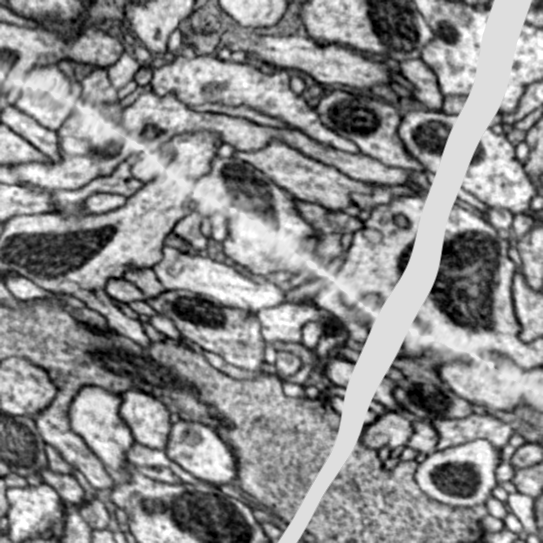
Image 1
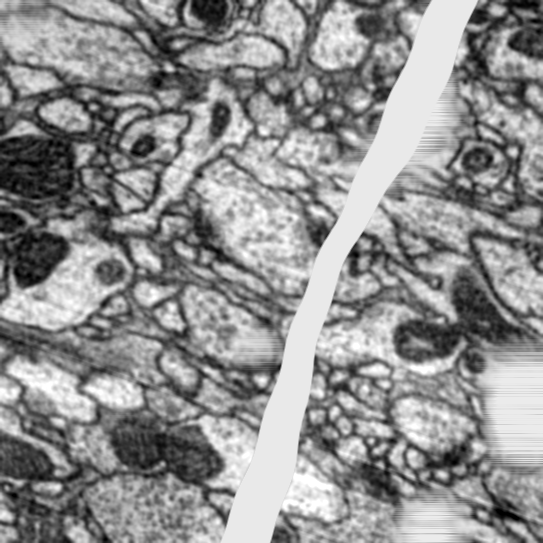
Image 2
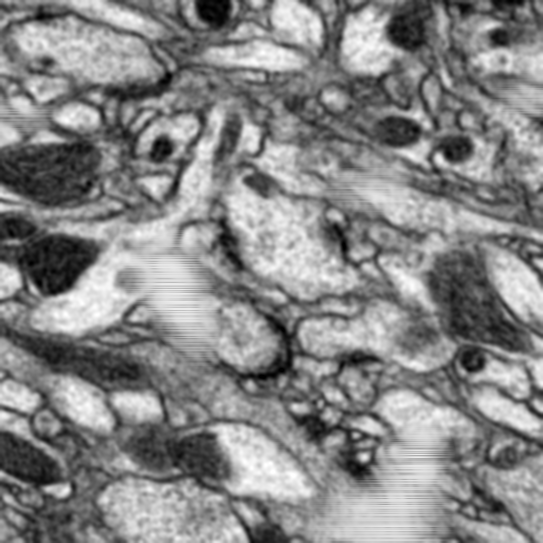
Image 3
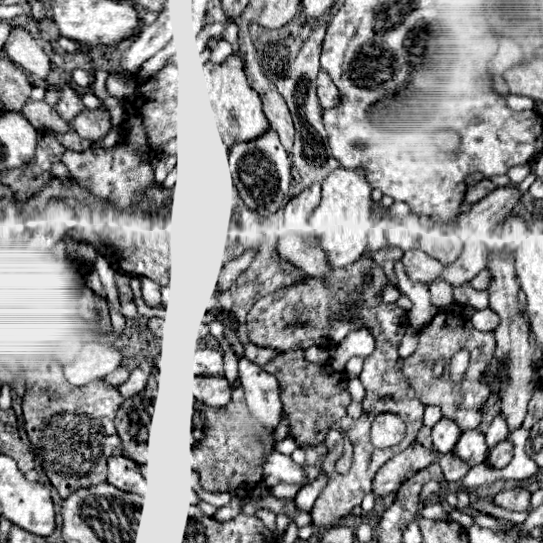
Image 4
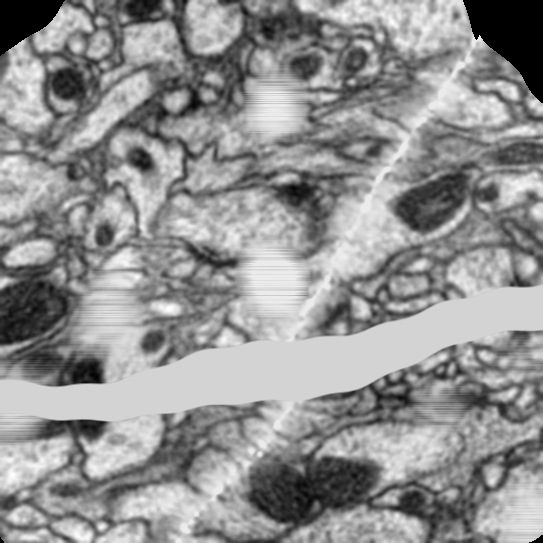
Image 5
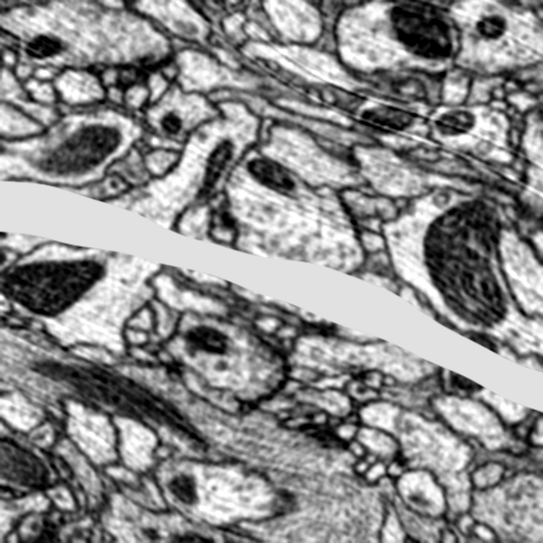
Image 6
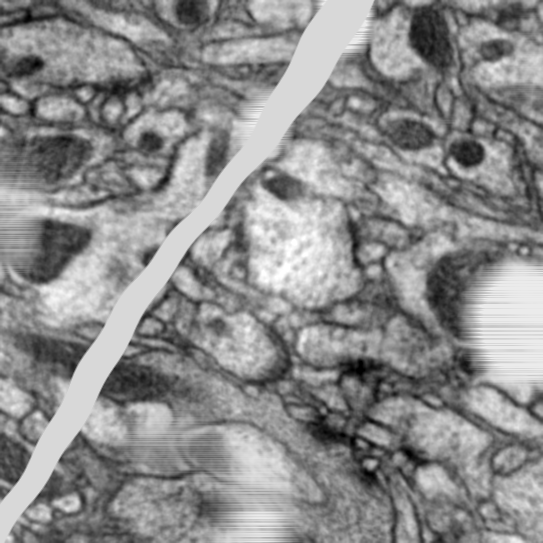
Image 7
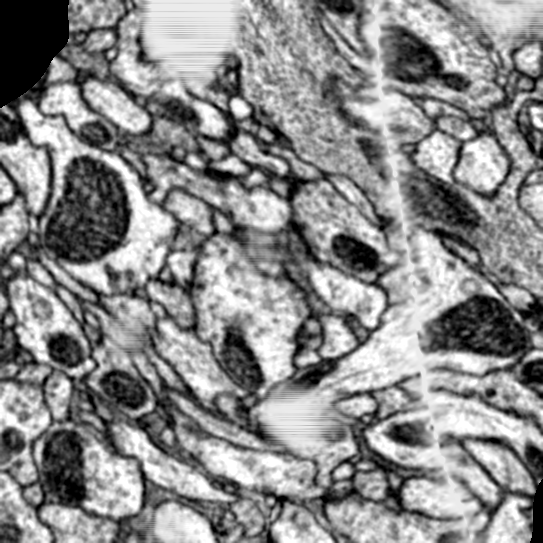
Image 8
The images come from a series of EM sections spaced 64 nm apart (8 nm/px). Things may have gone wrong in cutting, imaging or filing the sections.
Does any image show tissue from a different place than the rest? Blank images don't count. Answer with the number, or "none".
4

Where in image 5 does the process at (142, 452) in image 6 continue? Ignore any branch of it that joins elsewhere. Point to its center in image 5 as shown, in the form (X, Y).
(216, 473)

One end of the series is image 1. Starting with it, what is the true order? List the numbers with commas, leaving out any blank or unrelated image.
1, 8, 6, 7, 3, 2, 5

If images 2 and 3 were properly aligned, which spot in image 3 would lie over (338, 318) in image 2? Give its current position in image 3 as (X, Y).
(327, 314)

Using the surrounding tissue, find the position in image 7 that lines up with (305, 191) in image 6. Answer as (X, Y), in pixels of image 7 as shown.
(319, 206)

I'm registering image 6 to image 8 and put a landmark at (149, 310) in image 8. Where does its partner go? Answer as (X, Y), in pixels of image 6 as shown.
(381, 189)

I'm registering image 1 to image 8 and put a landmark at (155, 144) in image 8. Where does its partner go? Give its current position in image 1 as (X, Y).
(441, 367)

